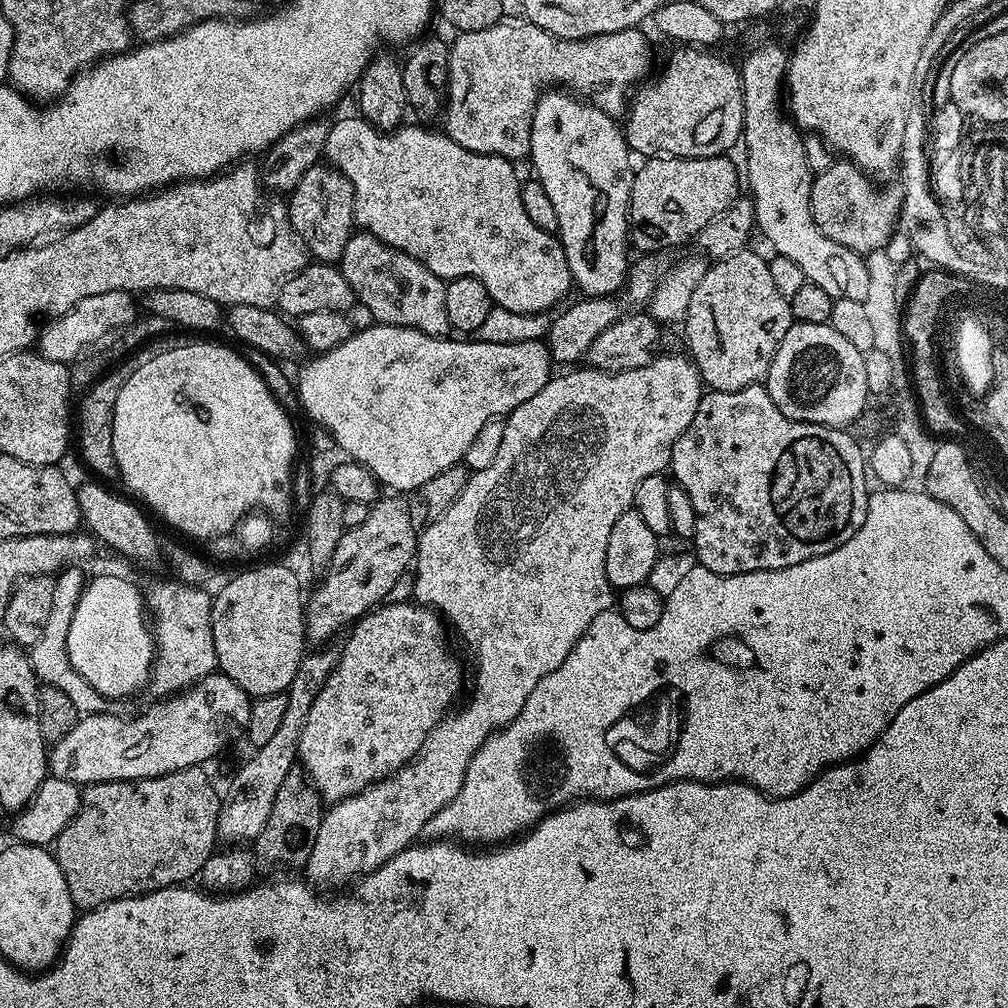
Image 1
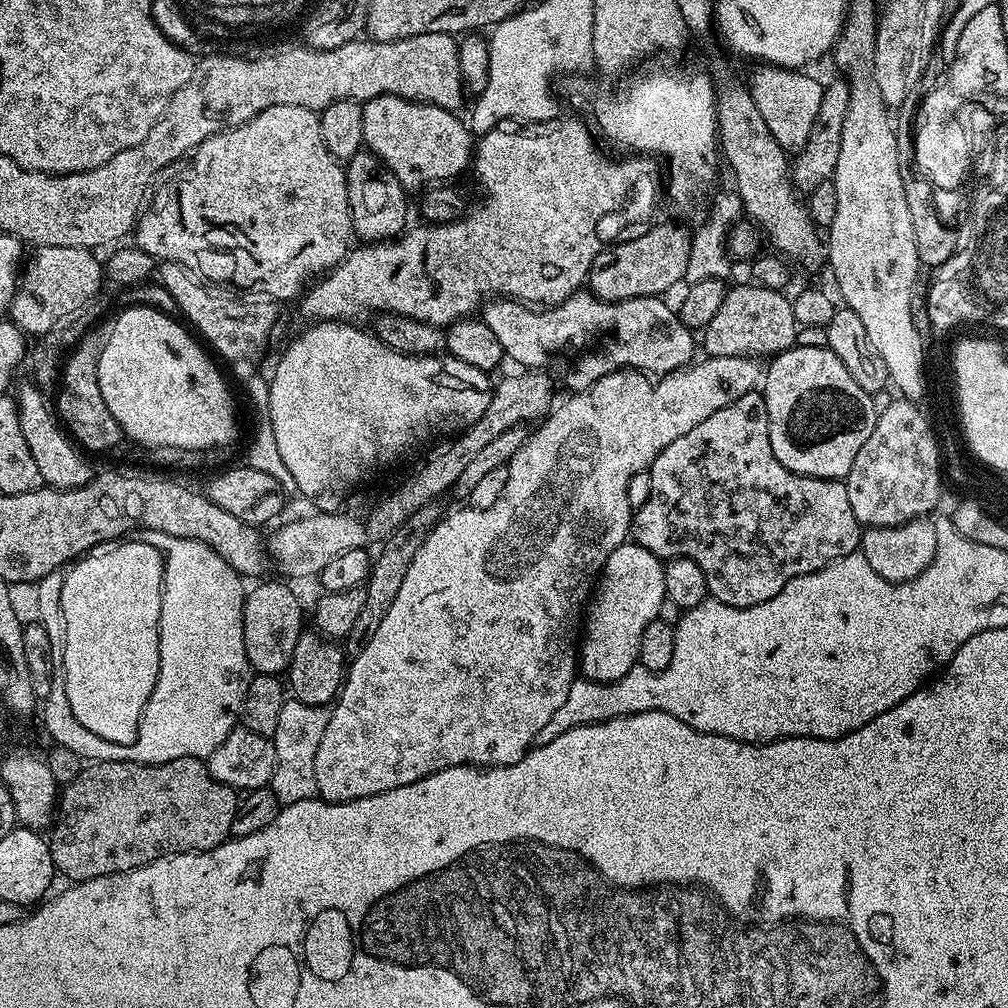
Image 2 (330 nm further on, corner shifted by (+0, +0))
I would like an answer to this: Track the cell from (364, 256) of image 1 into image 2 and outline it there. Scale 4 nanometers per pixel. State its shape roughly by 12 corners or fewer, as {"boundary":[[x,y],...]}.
{"boundary":[[374,153],[346,161],[361,241],[409,227],[409,193]]}

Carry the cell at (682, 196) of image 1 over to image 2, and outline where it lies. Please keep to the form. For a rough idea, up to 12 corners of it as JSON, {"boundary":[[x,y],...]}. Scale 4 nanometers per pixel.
{"boundary":[[645,227],[599,252],[599,300],[663,297],[686,274],[692,235]]}

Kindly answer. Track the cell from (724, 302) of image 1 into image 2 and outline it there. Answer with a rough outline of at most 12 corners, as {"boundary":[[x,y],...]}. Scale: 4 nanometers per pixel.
{"boundary":[[729,287],[707,355],[771,358],[795,345],[784,292]]}

